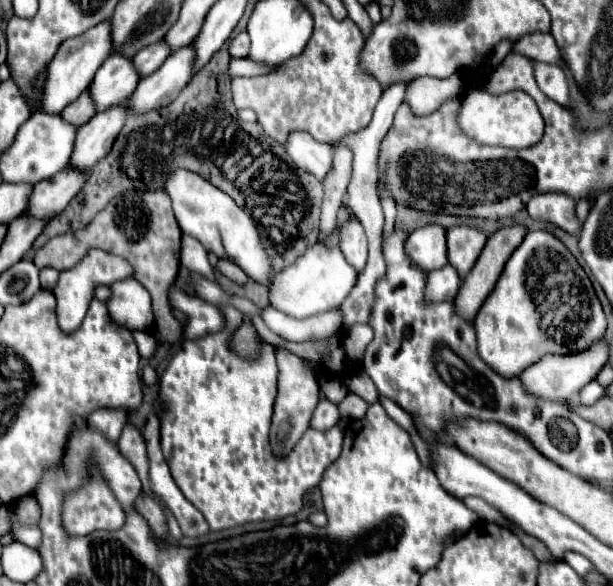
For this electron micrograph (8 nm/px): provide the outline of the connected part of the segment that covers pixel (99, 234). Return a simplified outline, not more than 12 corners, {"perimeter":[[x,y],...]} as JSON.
{"perimeter":[[130,189],[88,227],[36,251],[72,269],[90,249],[126,259],[152,295],[156,333],[176,343],[166,295],[182,231],[168,193]]}

